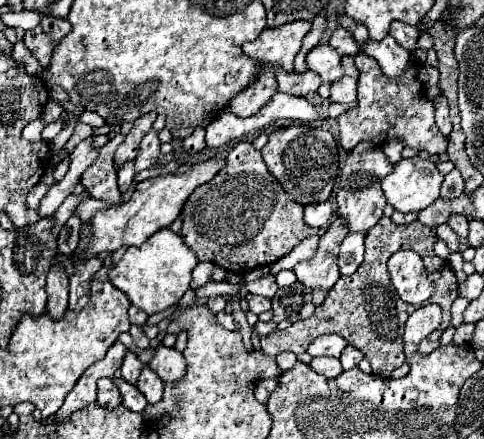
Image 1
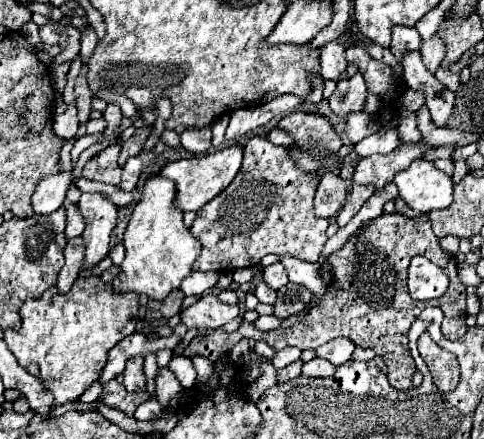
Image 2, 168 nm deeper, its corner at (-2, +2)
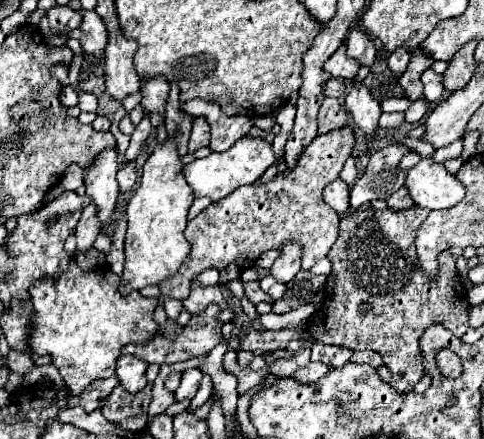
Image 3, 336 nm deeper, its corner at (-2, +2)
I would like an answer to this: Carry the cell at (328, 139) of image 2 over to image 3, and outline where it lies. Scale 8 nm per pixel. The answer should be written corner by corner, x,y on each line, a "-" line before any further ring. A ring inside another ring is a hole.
324,98
318,110
318,134
328,134
336,128
344,128
348,124
348,114
338,102
338,98

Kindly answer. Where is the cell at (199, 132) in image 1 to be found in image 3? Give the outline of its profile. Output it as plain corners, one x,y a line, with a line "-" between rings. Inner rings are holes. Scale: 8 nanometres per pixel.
194,118
190,140
188,140
188,152
208,146
208,142
210,142
210,126
208,126
206,118

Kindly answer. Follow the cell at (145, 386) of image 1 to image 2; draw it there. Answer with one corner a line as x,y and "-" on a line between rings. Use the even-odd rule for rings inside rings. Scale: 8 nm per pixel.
158,368
158,374
156,374
158,402
162,402
164,406
168,406
170,398
174,398
180,390
182,390
182,386
180,386
180,382
176,380
176,376
174,376
168,368

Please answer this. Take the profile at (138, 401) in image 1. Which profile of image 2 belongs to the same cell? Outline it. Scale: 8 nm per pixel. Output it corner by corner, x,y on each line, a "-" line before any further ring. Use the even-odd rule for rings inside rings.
148,398
142,406
138,406
134,418
136,420
156,420
166,412
166,406
162,406
156,398

